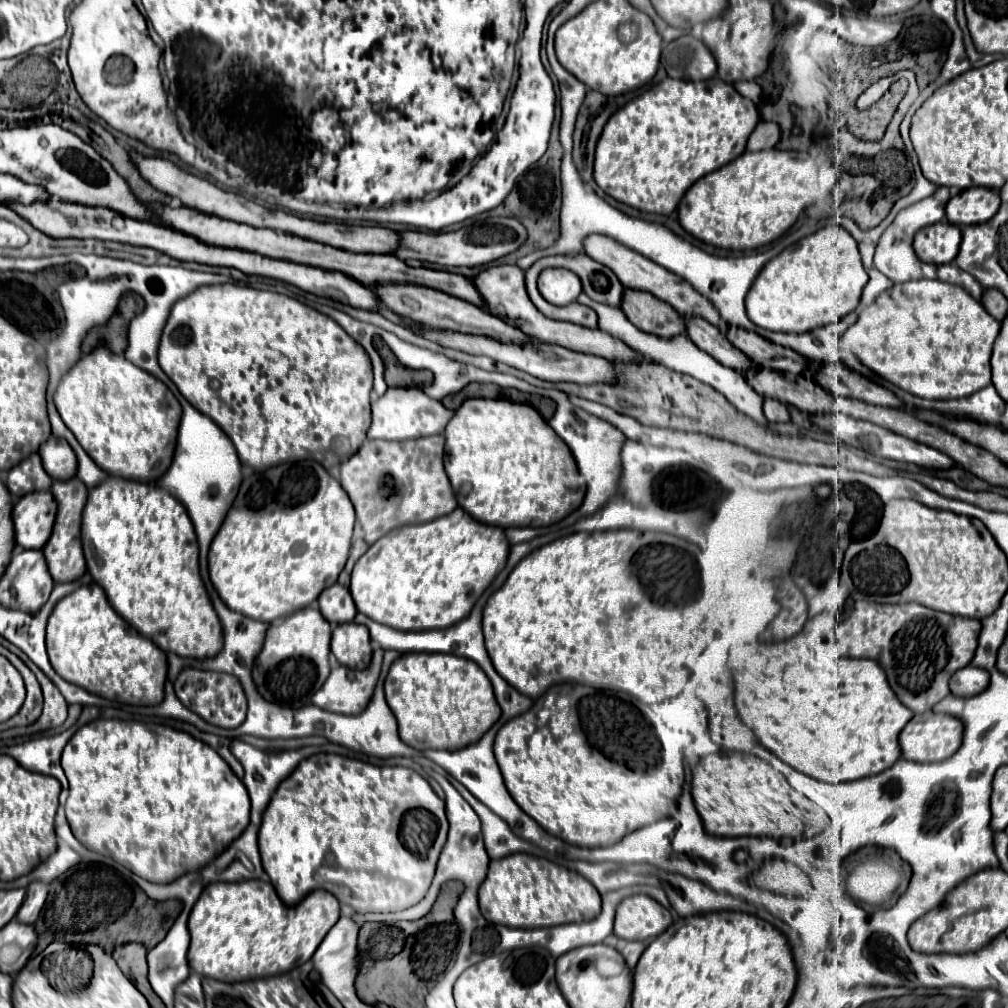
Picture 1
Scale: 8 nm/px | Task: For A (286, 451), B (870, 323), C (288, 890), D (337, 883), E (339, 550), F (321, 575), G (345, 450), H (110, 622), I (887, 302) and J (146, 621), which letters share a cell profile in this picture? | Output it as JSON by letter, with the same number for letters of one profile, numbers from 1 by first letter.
{"A":1,"B":2,"C":3,"D":3,"E":4,"F":4,"G":1,"H":5,"I":2,"J":6}

